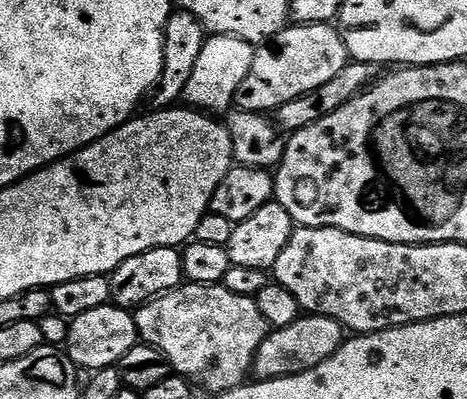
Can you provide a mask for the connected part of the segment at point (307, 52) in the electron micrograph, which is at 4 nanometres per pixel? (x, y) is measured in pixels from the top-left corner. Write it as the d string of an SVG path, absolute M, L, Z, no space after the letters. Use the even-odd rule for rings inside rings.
M329 24L286 25L272 40L257 46L255 64L239 86L236 105L254 116L260 115L260 110L275 112L283 104L327 84L350 61L340 29Z

